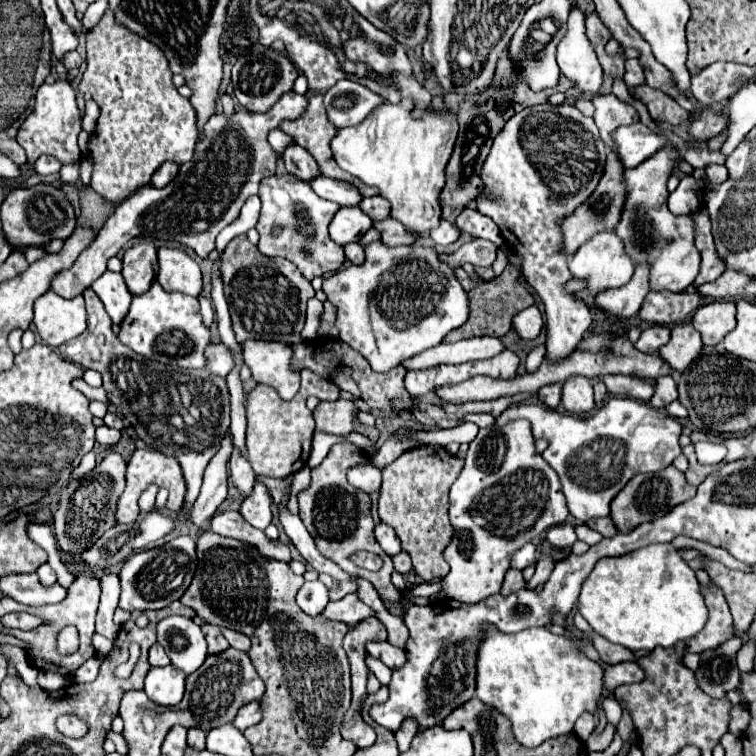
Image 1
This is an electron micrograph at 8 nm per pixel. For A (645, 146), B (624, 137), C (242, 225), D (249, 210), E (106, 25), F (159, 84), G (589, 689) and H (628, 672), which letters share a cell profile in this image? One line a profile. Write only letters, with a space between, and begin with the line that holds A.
A B
C D
E F
G
H

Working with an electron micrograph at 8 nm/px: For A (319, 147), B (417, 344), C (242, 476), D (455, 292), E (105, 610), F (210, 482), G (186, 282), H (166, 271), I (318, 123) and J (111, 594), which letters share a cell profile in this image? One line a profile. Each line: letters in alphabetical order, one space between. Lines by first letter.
A I
B D
C
E J
F
G H

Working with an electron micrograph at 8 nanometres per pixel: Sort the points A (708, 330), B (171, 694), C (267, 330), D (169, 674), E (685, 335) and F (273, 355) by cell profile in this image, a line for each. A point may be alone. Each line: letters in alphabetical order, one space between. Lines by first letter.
A
B D
C
E
F

